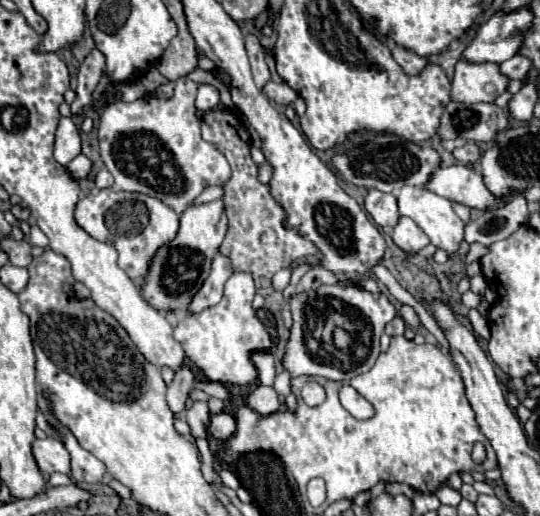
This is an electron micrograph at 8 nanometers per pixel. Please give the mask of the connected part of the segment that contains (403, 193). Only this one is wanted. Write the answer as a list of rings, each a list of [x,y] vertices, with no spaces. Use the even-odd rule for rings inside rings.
[[[406,185],[406,187],[402,187],[398,191],[398,209],[400,209],[402,215],[414,219],[420,225],[420,229],[430,237],[430,243],[434,247],[444,249],[450,257],[456,255],[458,245],[464,241],[464,237],[462,237],[464,223],[454,213],[452,203],[448,199],[444,199],[444,197],[440,197],[440,195],[436,195],[436,193],[428,191],[428,189],[422,189],[422,187],[410,187],[410,185]]]

